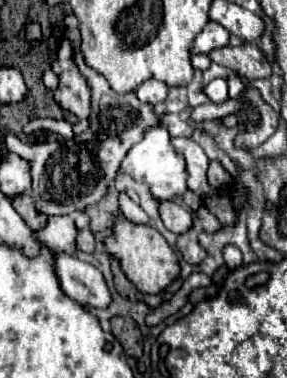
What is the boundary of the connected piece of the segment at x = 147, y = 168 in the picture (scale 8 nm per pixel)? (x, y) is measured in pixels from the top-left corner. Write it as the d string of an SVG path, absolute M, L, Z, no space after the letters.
M153 125L149 129L145 129L143 139L139 143L135 143L127 157L121 163L121 171L129 173L135 181L147 183L155 195L155 199L173 199L173 195L181 195L187 189L187 173L185 173L185 163L183 157L175 153L175 149L169 143L169 133L167 129Z

